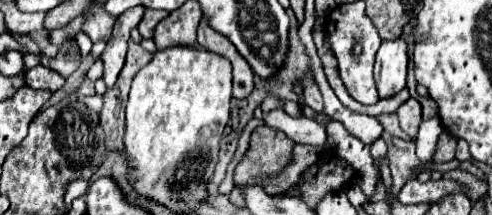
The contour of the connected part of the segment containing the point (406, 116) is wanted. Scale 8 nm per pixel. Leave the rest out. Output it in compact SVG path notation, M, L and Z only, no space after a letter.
M409 98L407 102L403 102L399 106L397 116L399 116L401 128L409 134L411 140L415 140L415 134L417 134L419 124L421 124L421 104L415 98Z

